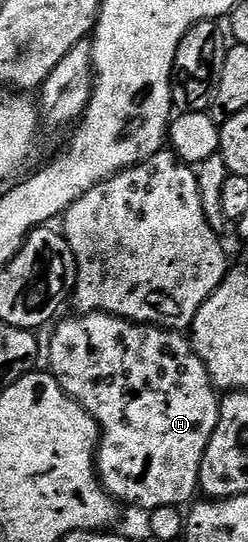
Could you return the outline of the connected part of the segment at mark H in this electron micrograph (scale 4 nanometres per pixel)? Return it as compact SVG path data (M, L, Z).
M103 311L80 313L75 317L77 319L66 320L50 335L53 361L50 374L100 426L96 474L104 490L117 504L129 503L132 507L141 507L144 513L159 507L183 508L184 503L191 504L198 495L202 457L220 416L221 396L208 376L206 365L179 331L150 327L147 323L129 323L127 319L106 315Z

